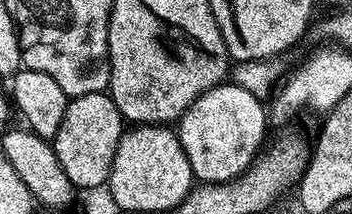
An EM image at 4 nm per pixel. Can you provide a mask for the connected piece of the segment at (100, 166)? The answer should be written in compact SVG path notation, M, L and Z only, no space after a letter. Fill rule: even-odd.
M109 92L89 93L67 100L64 123L53 139L54 154L64 167L64 175L74 184L75 190L100 187L110 180L112 159L124 132L124 118Z

